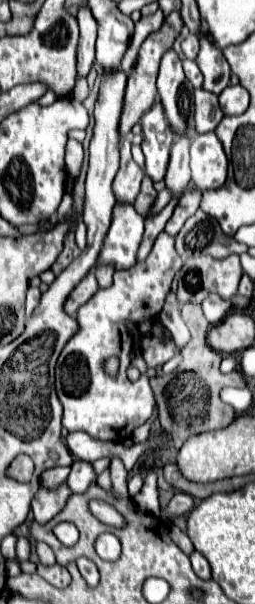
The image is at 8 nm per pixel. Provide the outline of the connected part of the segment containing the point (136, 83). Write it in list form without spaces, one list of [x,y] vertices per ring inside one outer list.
[[[162,29],[162,33],[150,33],[146,37],[146,41],[142,43],[140,53],[138,53],[138,61],[136,61],[132,73],[128,75],[124,107],[122,107],[122,117],[120,117],[120,133],[122,133],[122,137],[126,137],[132,131],[132,127],[140,121],[142,113],[146,113],[146,109],[150,109],[156,103],[156,77],[158,77],[160,61],[164,57],[164,53],[174,45],[180,31],[182,29]]]

